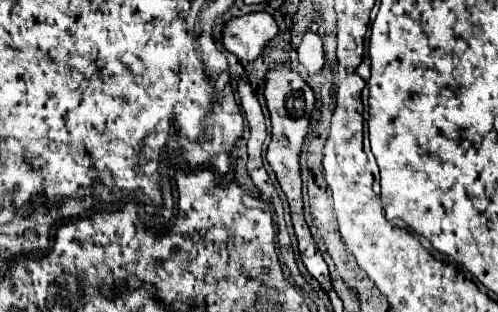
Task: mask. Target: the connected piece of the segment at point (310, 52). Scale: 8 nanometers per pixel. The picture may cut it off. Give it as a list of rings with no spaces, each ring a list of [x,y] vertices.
[[[307,30],[303,34],[301,46],[297,48],[297,58],[299,58],[299,64],[303,64],[309,74],[321,74],[325,66],[325,52],[323,52],[321,36],[315,34],[313,30]]]

